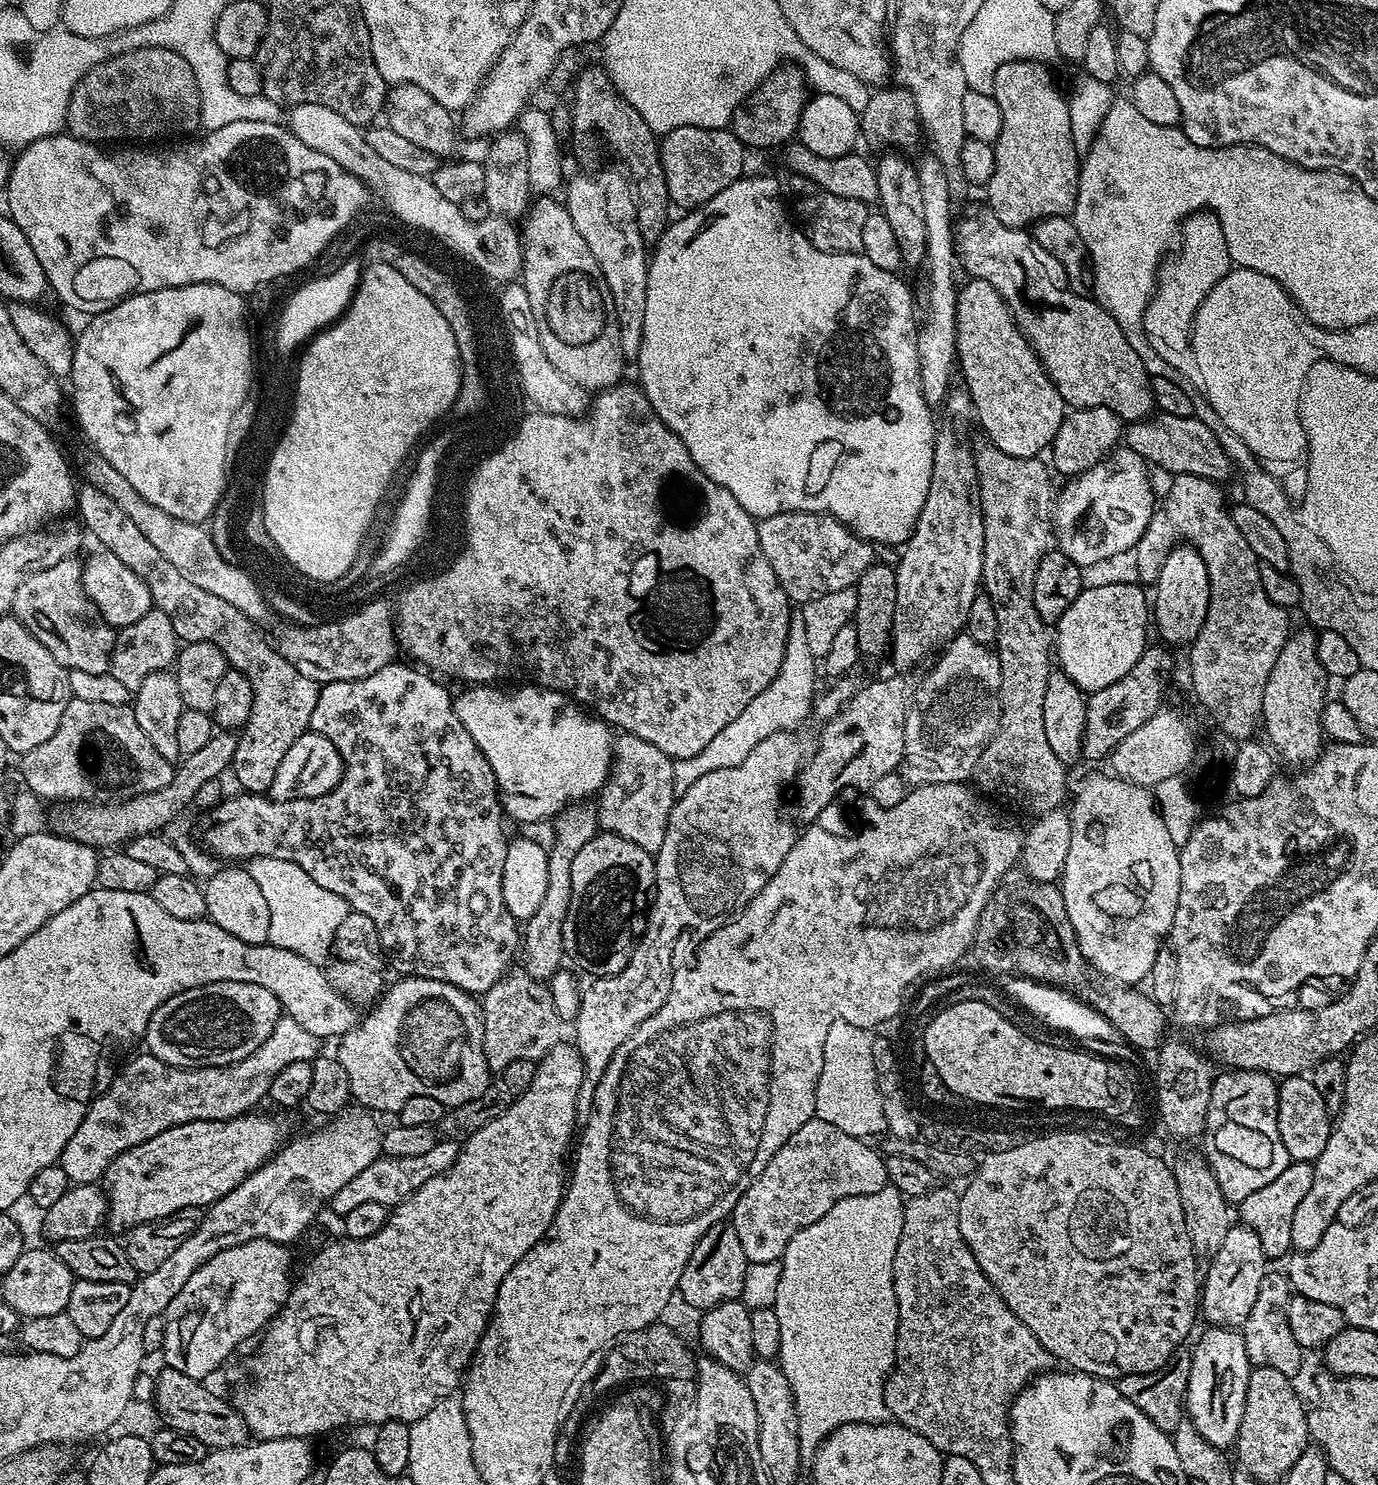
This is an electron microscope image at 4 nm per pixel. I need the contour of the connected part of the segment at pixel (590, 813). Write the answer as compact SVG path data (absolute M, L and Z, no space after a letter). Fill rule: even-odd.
M567 806L553 819L555 843L548 849L546 895L542 898L541 905L535 910L535 914L524 924L522 936L522 952L526 954L524 970L536 979L551 979L549 977L564 960L562 927L565 925L566 914L569 913L570 908L570 897L573 894L571 867L574 864L575 855L599 831L597 811L593 807L580 807L584 806Z

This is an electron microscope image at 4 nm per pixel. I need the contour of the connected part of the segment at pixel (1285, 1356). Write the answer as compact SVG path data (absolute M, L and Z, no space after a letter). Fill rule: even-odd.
M1265 1271L1262 1283L1258 1286L1258 1299L1250 1309L1250 1318L1246 1318L1242 1326L1242 1335L1249 1365L1278 1370L1289 1378L1296 1378L1304 1364L1305 1353L1300 1344L1294 1342L1294 1334L1290 1331L1290 1318L1286 1318L1286 1306L1292 1295L1292 1286L1283 1271Z

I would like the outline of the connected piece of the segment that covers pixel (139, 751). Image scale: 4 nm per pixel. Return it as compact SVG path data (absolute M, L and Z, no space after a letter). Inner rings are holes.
M75 698L66 706L62 722L58 722L58 730L54 730L54 734L50 734L42 746L34 746L34 750L23 753L19 760L20 772L24 775L23 787L44 802L104 802L109 798L150 794L162 790L162 786L170 783L170 778L174 778L176 773L173 761L162 758L162 754L154 750L150 738L142 734L142 726L138 726L138 718L134 718L128 704L109 706L106 702L82 702Z

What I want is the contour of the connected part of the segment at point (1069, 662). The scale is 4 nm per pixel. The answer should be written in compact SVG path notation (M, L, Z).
M1139 583L1132 584L1100 584L1097 588L1085 587L1083 592L1074 598L1070 610L1062 614L1062 618L1054 625L1054 656L1060 659L1059 667L1067 673L1085 693L1091 694L1110 686L1110 682L1118 682L1138 662L1144 653L1150 632L1150 600L1144 597Z

